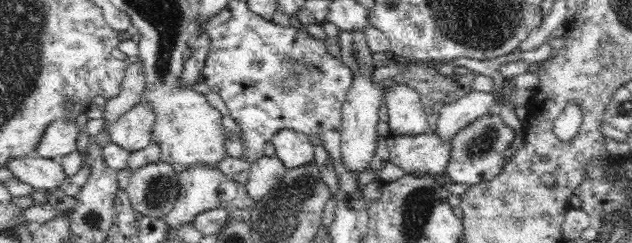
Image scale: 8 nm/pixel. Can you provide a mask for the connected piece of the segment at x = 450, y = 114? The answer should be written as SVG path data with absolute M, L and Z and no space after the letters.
M470 91L454 102L442 106L434 133L440 140L449 141L467 124L492 112L497 103L498 97L494 92Z

